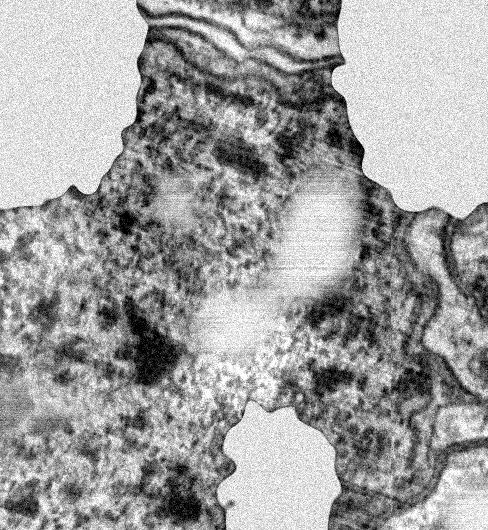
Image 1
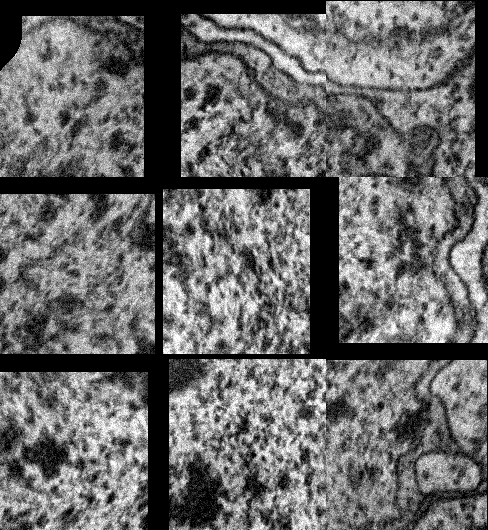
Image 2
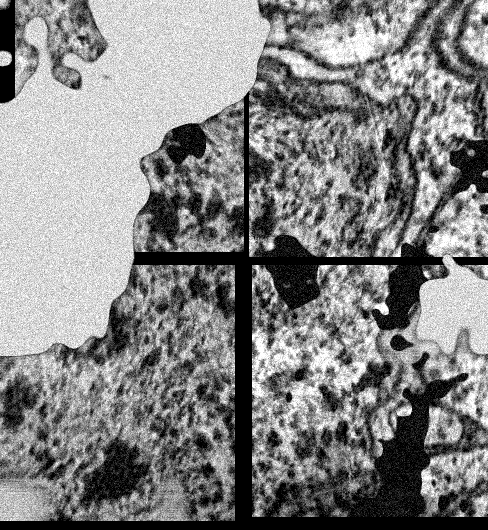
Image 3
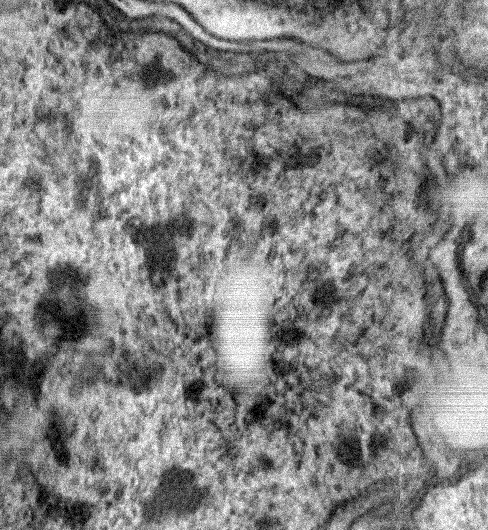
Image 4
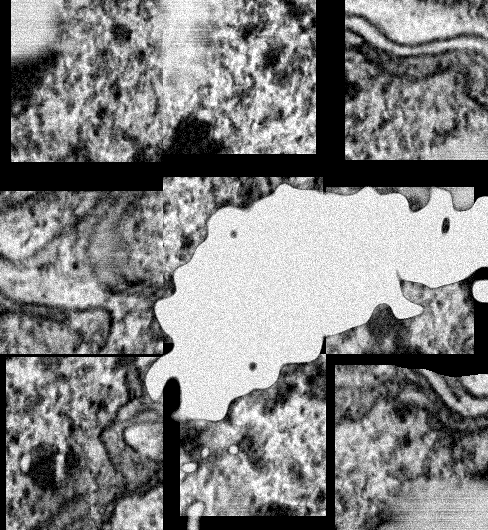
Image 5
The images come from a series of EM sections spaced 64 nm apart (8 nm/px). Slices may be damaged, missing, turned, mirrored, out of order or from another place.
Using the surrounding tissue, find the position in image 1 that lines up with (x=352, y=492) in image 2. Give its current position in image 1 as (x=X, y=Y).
(x=359, y=459)

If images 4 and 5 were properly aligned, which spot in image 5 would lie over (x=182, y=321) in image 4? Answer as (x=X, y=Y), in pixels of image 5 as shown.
(x=44, y=143)

